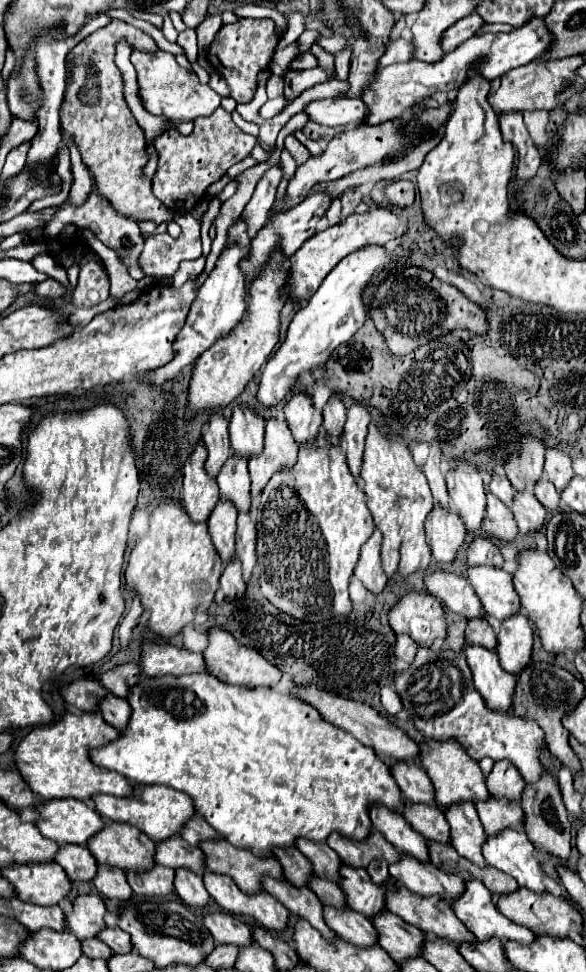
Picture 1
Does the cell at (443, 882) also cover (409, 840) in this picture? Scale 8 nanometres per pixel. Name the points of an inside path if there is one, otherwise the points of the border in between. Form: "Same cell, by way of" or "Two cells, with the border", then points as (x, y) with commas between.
Two cells, with the border (400, 853), (405, 853), (406, 855), (414, 856), (414, 859), (417, 859), (422, 863), (428, 863), (428, 861), (430, 861)

